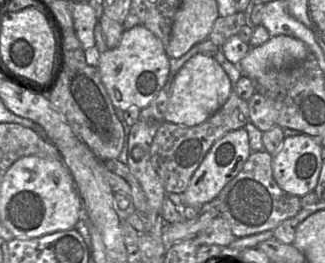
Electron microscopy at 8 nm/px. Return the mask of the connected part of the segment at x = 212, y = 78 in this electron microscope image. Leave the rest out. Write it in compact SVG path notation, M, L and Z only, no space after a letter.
M196 54L178 70L173 79L164 120L187 127L199 125L224 105L231 92L231 81L220 64L211 56Z

